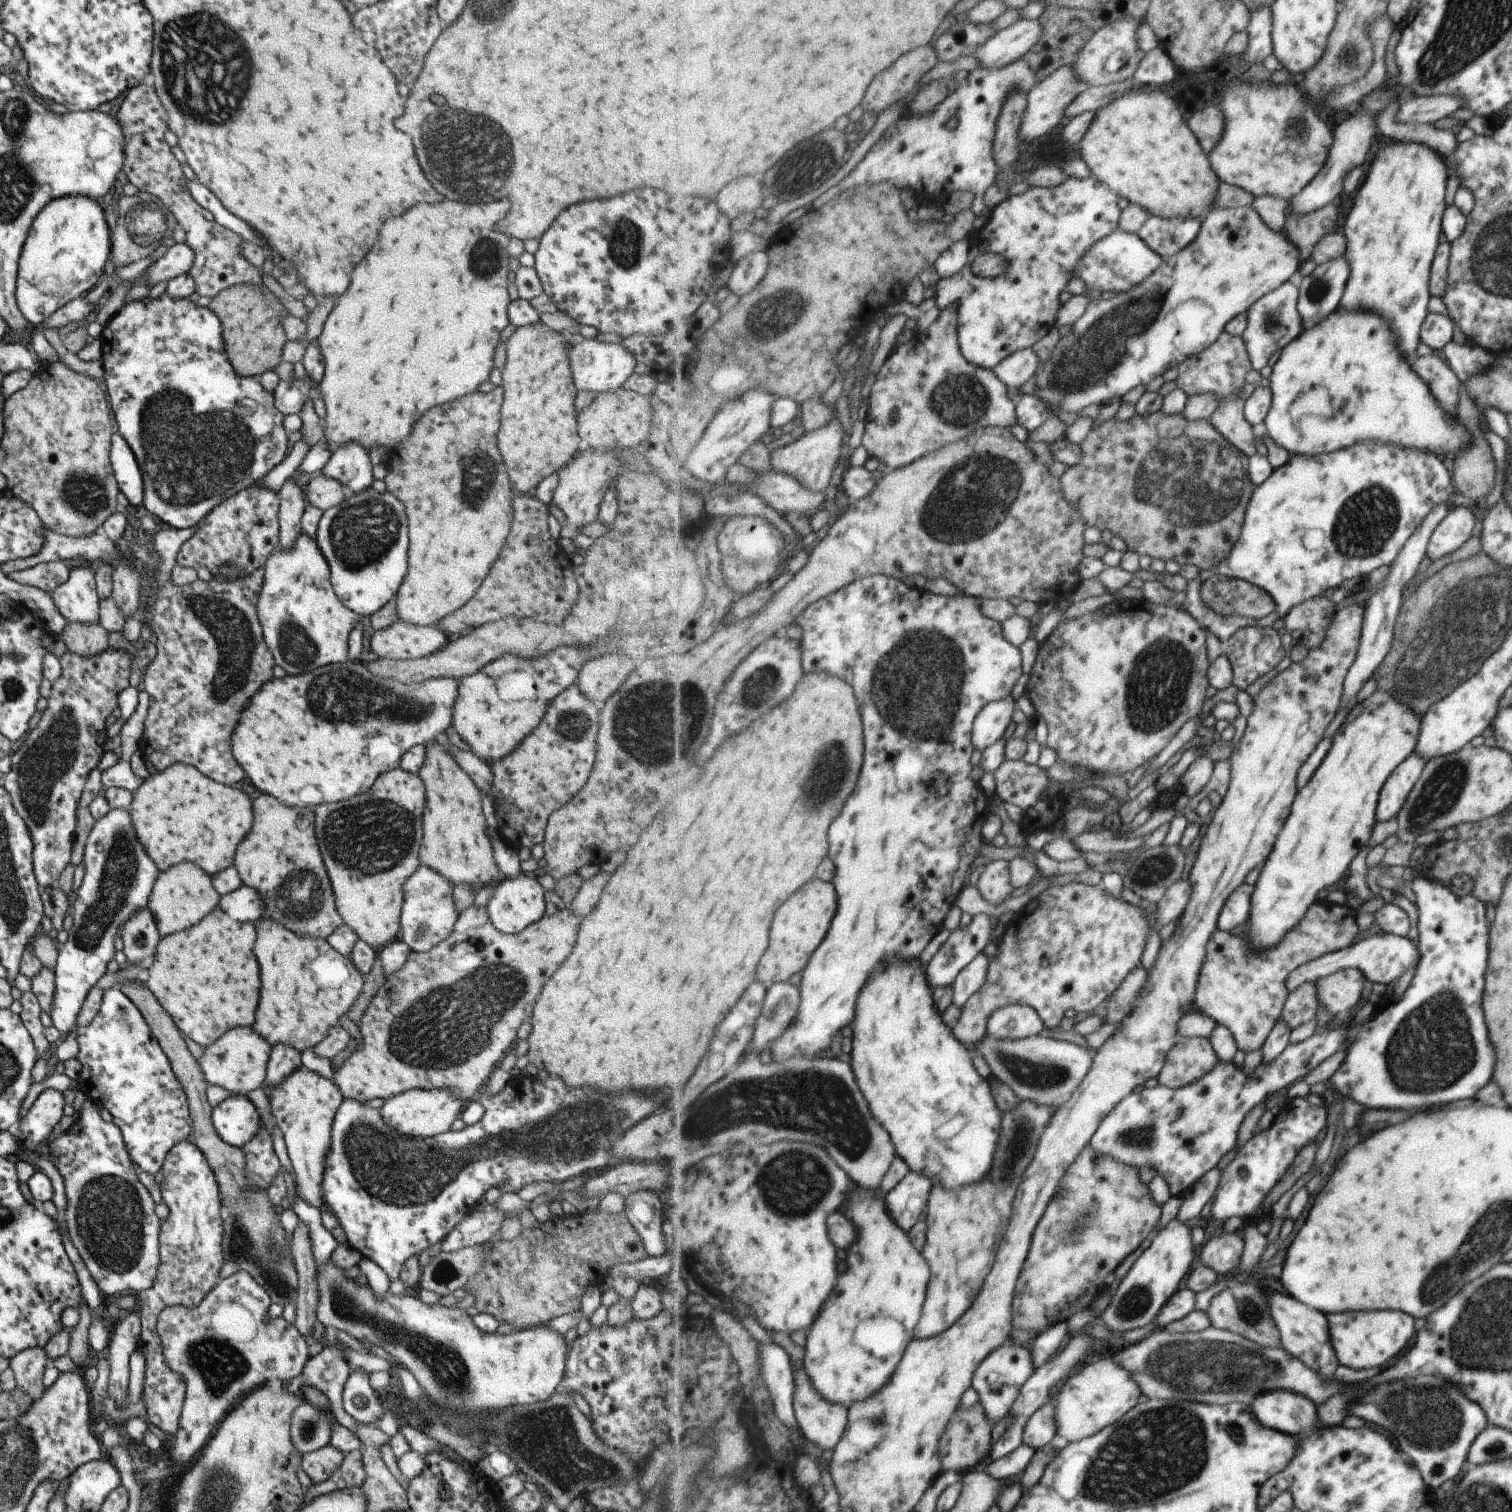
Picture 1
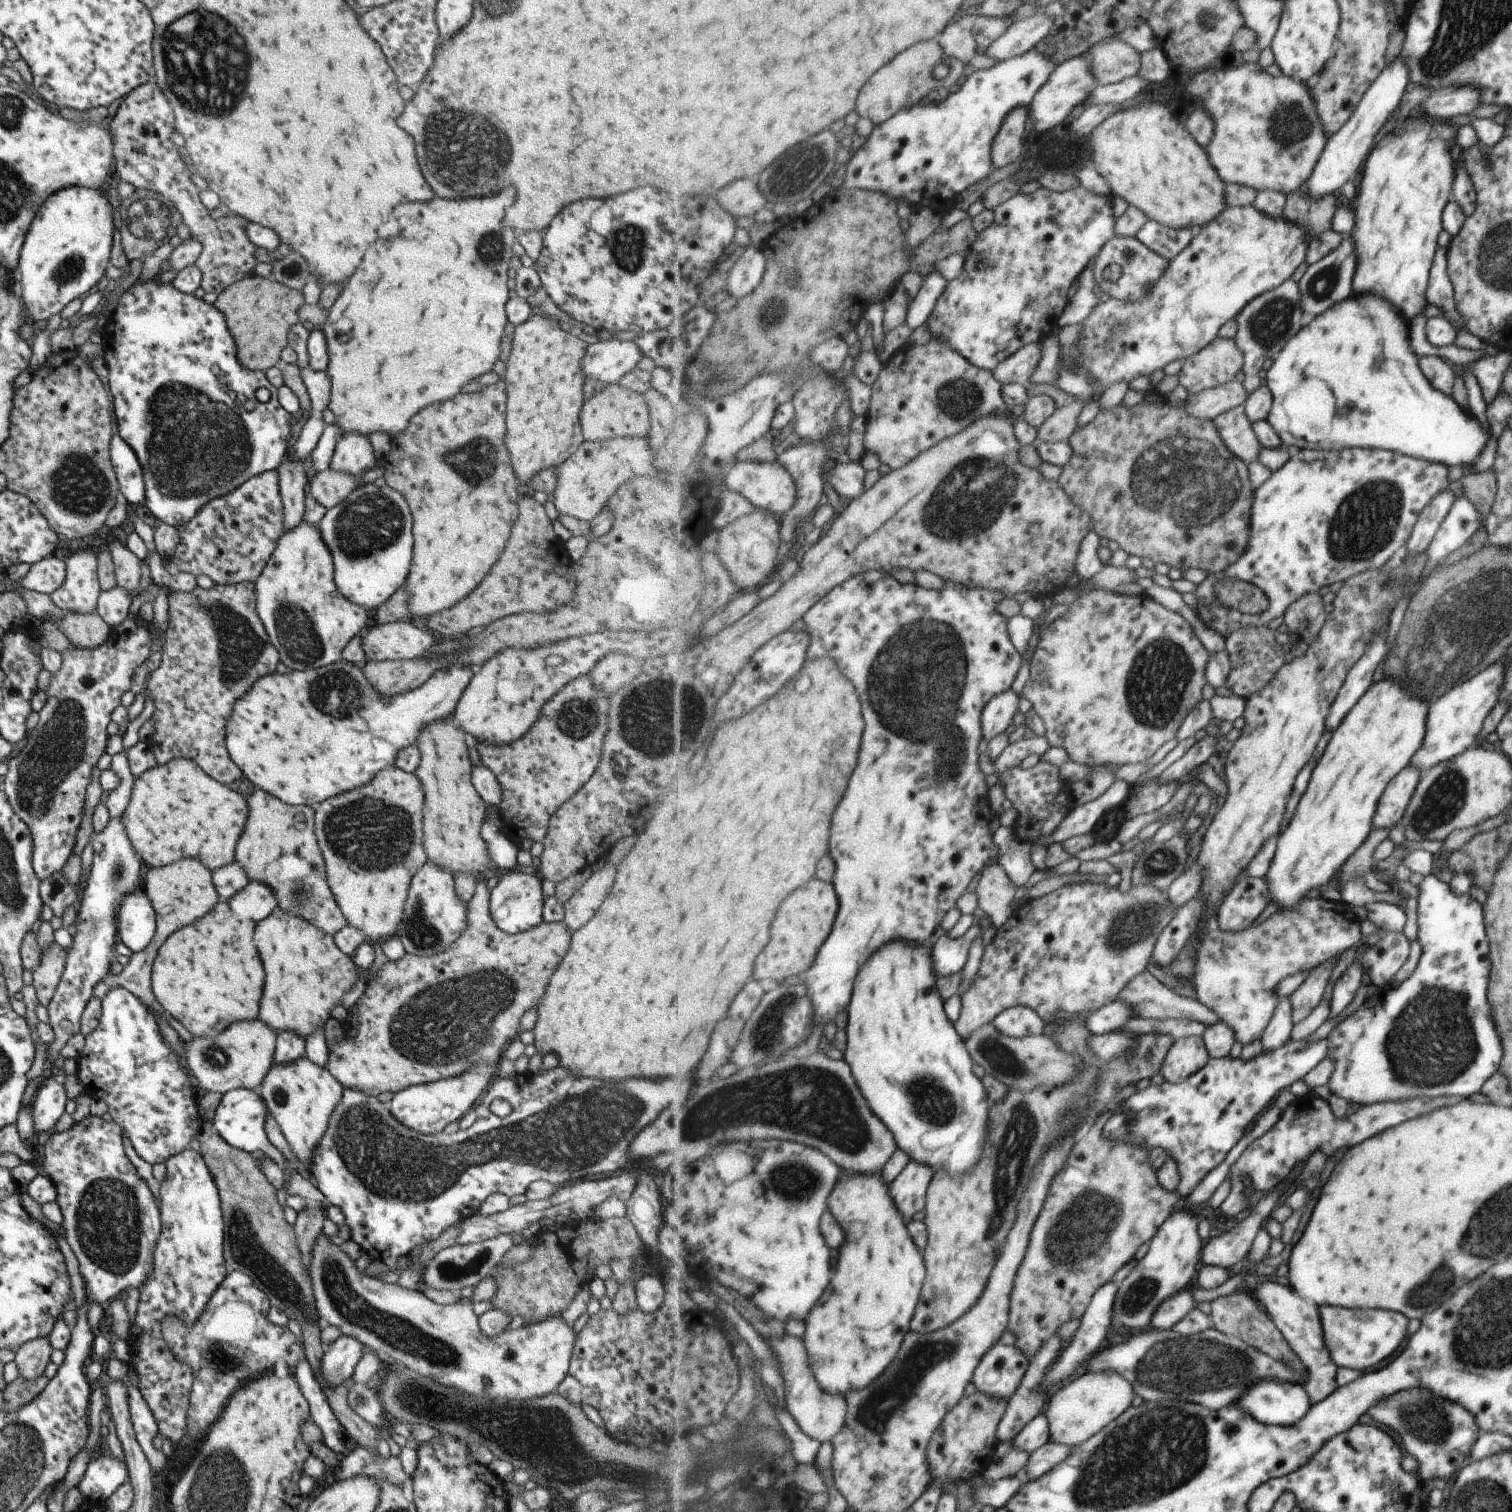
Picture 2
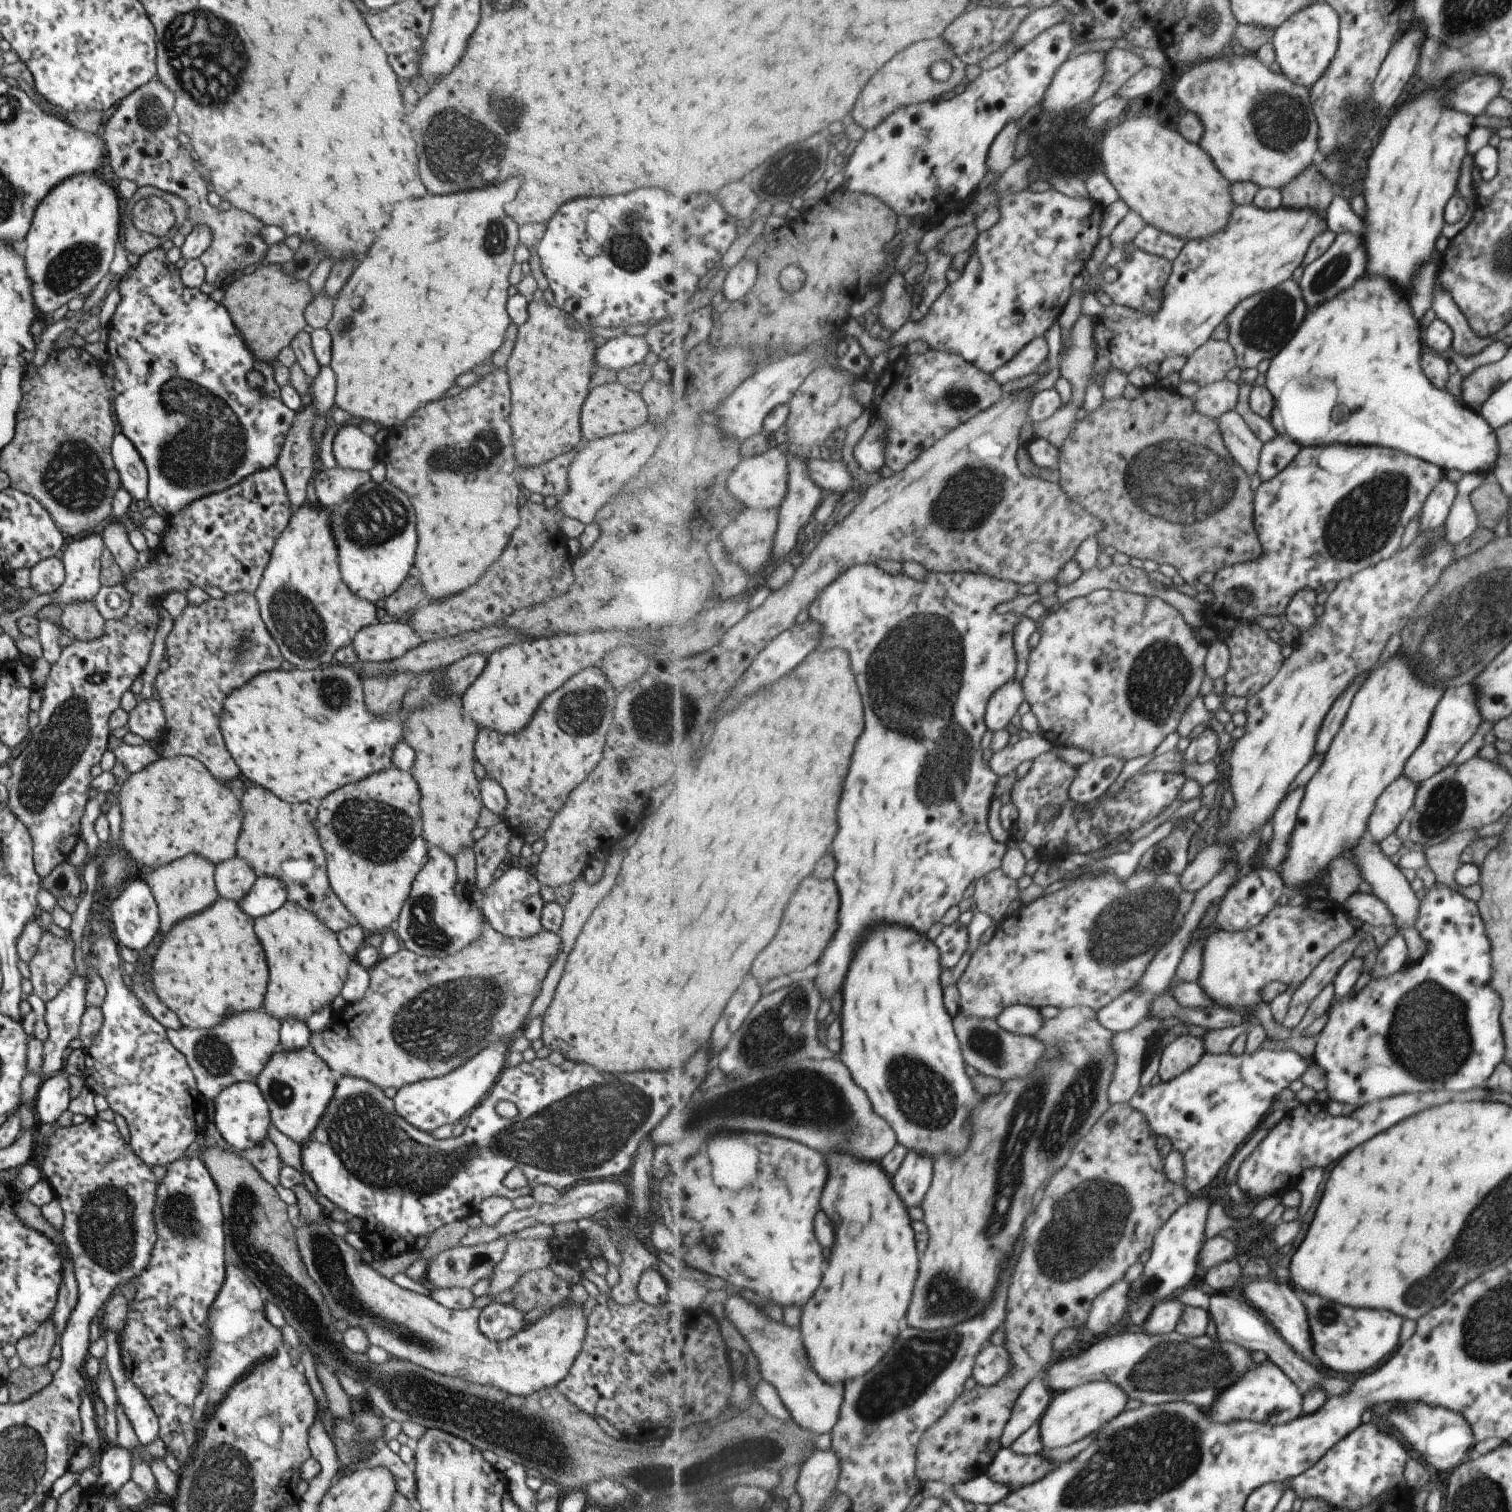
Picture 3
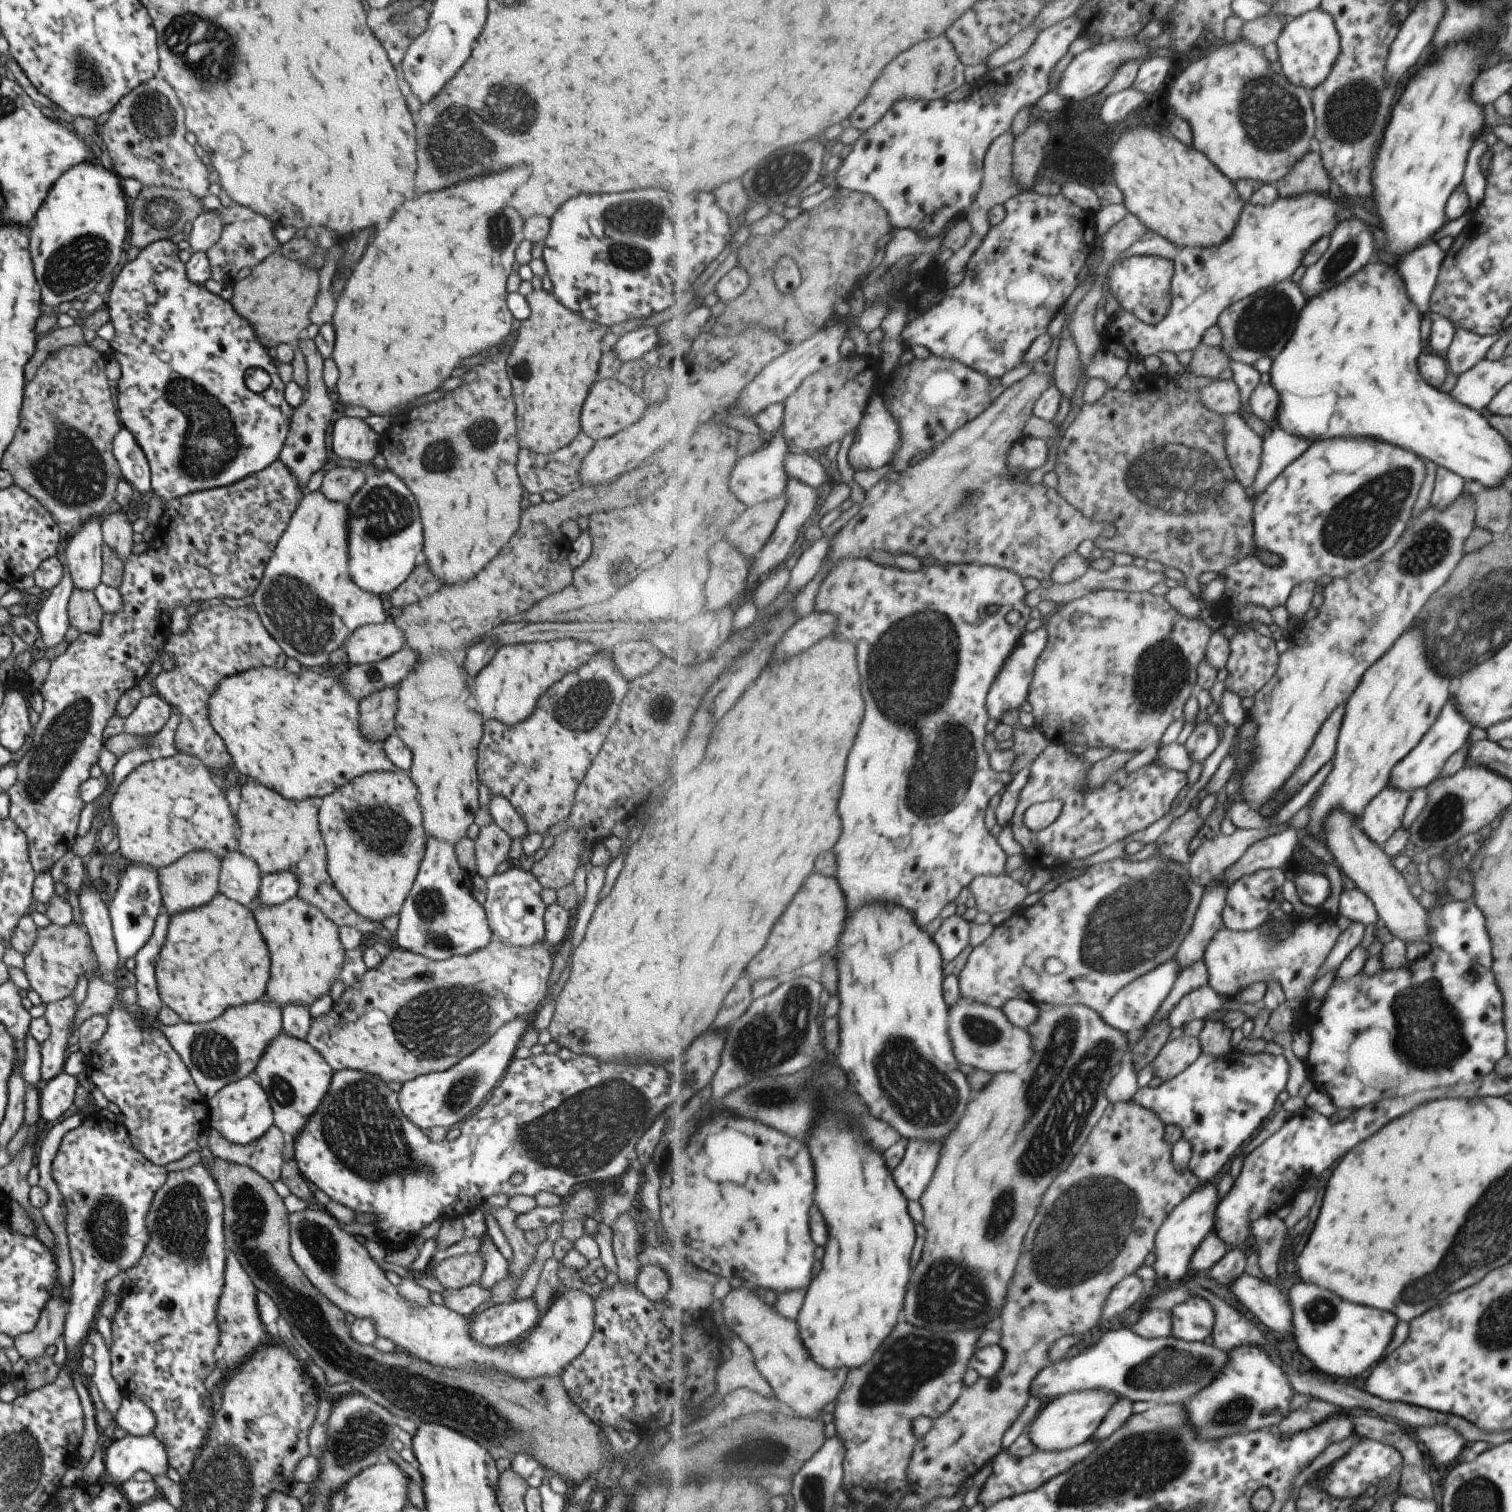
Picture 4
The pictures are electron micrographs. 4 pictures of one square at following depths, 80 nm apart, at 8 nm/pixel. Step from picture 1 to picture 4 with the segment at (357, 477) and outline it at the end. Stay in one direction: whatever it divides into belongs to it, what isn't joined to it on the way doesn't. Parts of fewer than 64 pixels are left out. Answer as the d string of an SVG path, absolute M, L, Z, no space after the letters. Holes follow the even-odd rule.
M342 415L331 428L333 454L352 466L368 463L379 452L380 435L359 417Z

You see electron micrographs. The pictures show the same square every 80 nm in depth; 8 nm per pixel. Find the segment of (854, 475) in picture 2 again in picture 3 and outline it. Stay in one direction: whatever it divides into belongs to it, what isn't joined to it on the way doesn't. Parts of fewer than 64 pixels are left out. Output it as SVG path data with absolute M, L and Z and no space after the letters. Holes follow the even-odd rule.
M809 459L809 474L811 478L825 490L830 490L839 497L853 490L853 478L849 468L841 462Z

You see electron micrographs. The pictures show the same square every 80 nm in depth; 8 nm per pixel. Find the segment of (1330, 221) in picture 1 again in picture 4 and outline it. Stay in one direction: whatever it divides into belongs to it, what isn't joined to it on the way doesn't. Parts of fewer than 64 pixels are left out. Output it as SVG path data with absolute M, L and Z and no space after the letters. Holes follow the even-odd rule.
M1315 147L1308 156L1301 157L1295 168L1276 184L1281 197L1294 197L1303 193L1323 194L1331 190L1329 178L1322 154Z

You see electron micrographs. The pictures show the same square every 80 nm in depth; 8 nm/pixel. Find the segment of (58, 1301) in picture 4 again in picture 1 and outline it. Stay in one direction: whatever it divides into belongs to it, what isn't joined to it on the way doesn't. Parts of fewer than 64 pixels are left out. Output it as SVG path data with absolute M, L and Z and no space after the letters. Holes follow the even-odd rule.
M25 1348L9 1359L9 1370L13 1372L15 1384L29 1396L31 1404L43 1394L42 1375L48 1365L43 1348Z

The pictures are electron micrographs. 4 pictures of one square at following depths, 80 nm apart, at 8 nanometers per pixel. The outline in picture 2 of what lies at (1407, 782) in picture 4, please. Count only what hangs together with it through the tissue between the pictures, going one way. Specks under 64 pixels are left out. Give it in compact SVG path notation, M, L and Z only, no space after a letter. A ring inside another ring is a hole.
M1501 654L1493 665L1487 666L1481 673L1476 673L1468 681L1456 685L1431 706L1428 706L1427 724L1424 726L1424 739L1416 755L1408 763L1423 772L1432 769L1464 753L1473 746L1484 718L1500 698L1508 674L1509 658Z

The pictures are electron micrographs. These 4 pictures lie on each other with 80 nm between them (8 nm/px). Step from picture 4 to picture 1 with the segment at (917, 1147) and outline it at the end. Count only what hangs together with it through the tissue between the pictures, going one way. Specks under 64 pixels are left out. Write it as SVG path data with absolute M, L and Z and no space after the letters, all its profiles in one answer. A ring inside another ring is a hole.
M909 1172L905 1180L895 1186L884 1195L885 1206L891 1218L897 1218L905 1230L911 1230L917 1226L921 1214L927 1211L927 1202L929 1202L929 1192L931 1192L931 1180L923 1174Z

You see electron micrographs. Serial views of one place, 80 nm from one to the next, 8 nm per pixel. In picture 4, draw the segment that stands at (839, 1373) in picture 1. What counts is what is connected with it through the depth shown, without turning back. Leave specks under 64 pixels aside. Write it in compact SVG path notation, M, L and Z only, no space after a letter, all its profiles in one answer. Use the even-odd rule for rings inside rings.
M829 1108L827 1116L817 1122L817 1134L811 1134L805 1144L817 1162L817 1206L829 1224L827 1254L821 1274L807 1292L799 1314L801 1336L819 1366L829 1370L839 1366L863 1366L883 1340L893 1332L905 1304L905 1288L911 1280L911 1252L915 1246L915 1220L907 1210L907 1198L893 1180L883 1154L861 1138L861 1126L849 1128L839 1110Z

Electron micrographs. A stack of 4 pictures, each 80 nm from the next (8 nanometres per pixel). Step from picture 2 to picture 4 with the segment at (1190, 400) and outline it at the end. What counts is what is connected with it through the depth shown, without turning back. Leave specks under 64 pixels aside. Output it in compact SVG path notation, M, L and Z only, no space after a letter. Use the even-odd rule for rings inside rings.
M1215 379L1199 391L1201 402L1213 412L1229 415L1241 411L1241 389L1232 379Z

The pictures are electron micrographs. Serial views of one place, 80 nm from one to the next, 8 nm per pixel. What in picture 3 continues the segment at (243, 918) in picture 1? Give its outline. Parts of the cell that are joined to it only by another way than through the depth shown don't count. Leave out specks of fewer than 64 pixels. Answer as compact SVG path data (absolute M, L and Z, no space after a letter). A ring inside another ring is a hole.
M257 877L249 892L237 902L243 914L251 918L266 916L280 908L287 900L285 884L277 878Z

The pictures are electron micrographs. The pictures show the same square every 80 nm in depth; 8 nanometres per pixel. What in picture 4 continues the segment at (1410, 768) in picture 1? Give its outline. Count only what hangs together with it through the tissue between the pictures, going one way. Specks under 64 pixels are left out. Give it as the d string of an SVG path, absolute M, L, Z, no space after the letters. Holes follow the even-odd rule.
M1385 787L1372 798L1359 818L1360 829L1370 841L1383 846L1401 826L1411 795L1396 787Z

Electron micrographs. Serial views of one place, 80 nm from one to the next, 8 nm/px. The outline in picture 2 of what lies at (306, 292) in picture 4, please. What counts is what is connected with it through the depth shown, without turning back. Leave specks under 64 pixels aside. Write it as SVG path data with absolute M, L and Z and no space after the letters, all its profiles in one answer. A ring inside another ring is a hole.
M253 274L233 282L217 294L213 306L223 314L227 331L235 344L235 358L245 370L264 372L280 365L281 350L288 345L289 328L298 322L297 308L304 304L301 293Z

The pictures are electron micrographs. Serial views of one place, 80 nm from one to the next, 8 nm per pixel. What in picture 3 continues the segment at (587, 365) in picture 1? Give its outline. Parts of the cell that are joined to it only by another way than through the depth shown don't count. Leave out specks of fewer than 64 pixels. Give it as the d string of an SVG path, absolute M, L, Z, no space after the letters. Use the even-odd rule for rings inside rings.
M620 335L607 339L604 344L593 350L595 368L619 372L621 368L641 363L649 353L644 335Z

